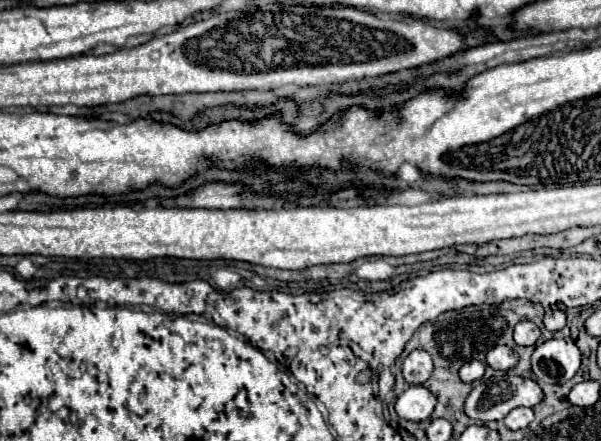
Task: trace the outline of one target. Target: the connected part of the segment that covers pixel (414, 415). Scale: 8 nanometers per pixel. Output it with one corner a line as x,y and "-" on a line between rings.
410,385
396,401
398,417
408,421
426,421
436,407
436,397
424,385

